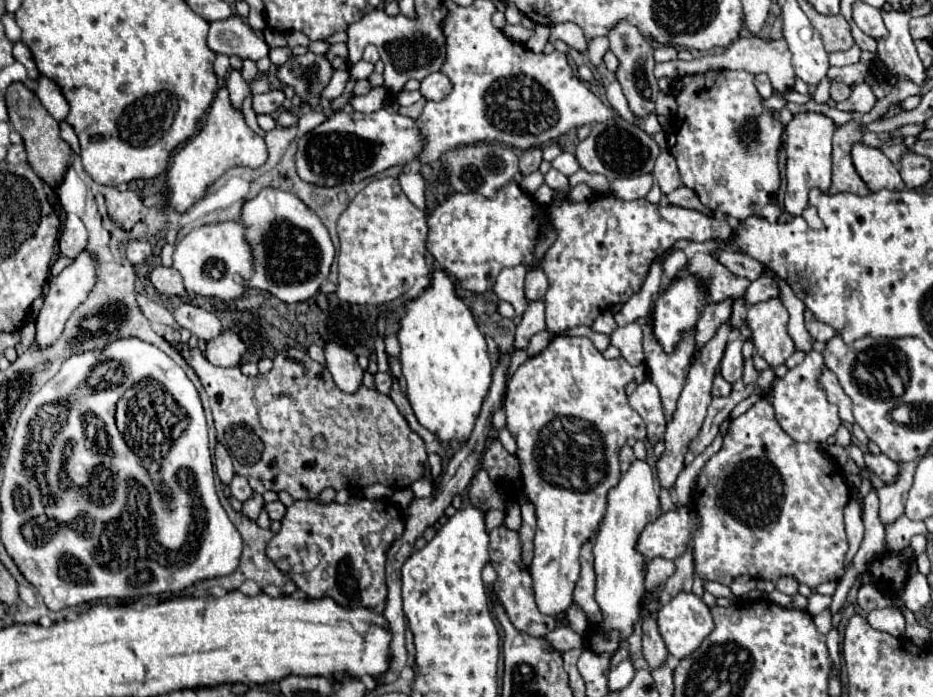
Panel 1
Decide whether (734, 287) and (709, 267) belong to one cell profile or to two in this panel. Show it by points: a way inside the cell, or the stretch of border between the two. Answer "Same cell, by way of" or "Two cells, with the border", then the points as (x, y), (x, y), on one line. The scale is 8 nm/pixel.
Same cell, by way of (732, 289), (726, 284)

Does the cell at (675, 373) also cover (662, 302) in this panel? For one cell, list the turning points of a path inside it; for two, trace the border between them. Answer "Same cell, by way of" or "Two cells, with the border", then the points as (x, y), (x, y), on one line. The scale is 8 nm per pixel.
Two cells, with the border (651, 311), (652, 334), (655, 334), (656, 342), (659, 342), (660, 346), (668, 354), (674, 351), (683, 333), (689, 333), (690, 330), (695, 329)

